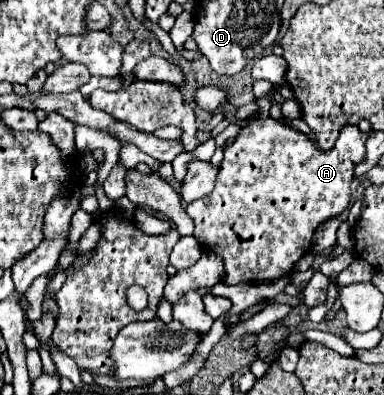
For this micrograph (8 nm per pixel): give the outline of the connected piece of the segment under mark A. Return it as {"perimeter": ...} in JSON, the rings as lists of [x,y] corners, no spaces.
{"perimeter":[[[275,86],[269,95],[257,99],[261,119],[253,125],[243,127],[233,145],[225,149],[225,157],[219,165],[221,171],[217,175],[217,185],[213,193],[185,207],[189,217],[193,217],[195,221],[195,233],[193,233],[195,239],[205,249],[223,257],[227,285],[247,281],[273,281],[293,273],[295,263],[309,251],[315,229],[323,221],[341,215],[349,207],[353,171],[355,165],[361,163],[365,157],[363,133],[359,131],[357,125],[345,125],[345,129],[341,129],[335,147],[331,147],[329,151],[321,151],[303,131],[273,121],[269,117],[269,109],[265,108],[271,107],[271,98],[274,94]]]}

